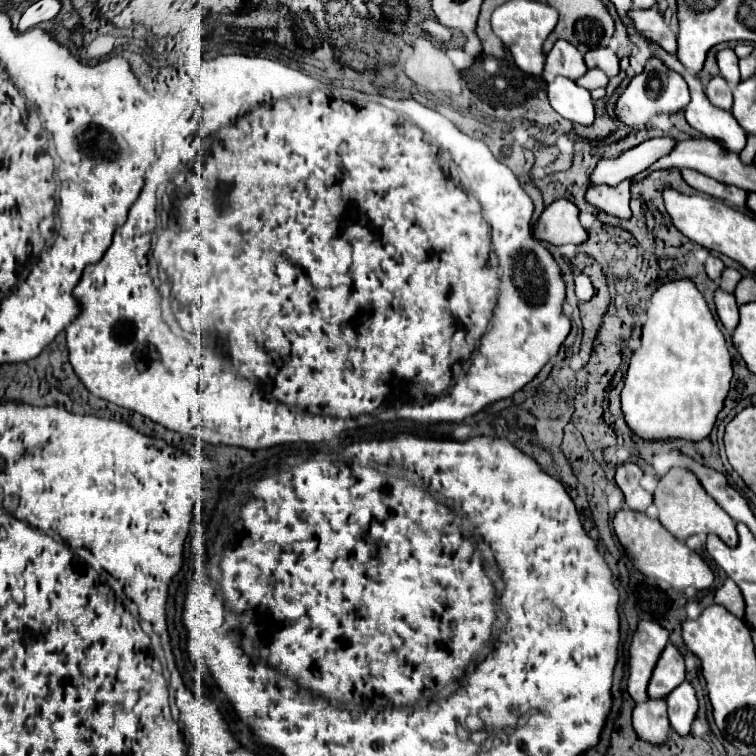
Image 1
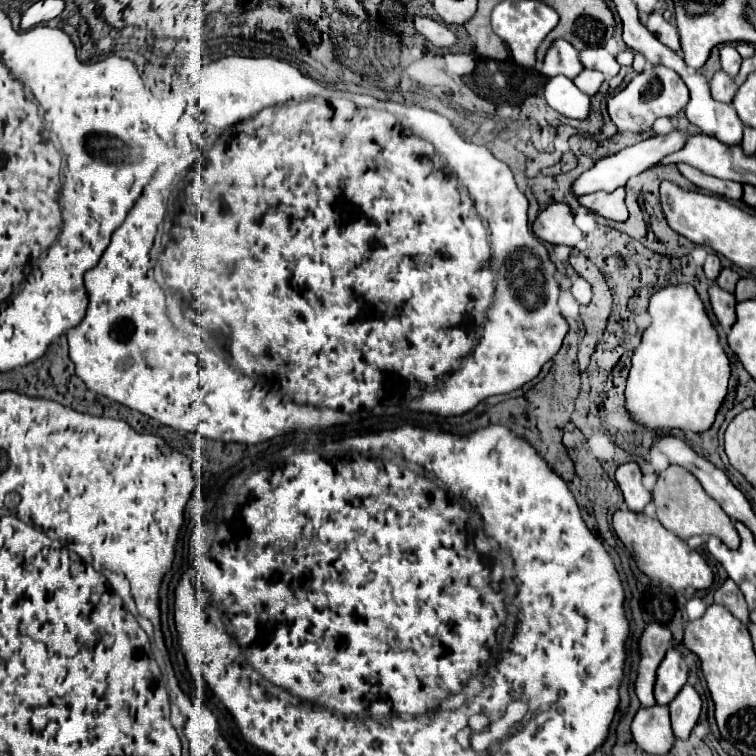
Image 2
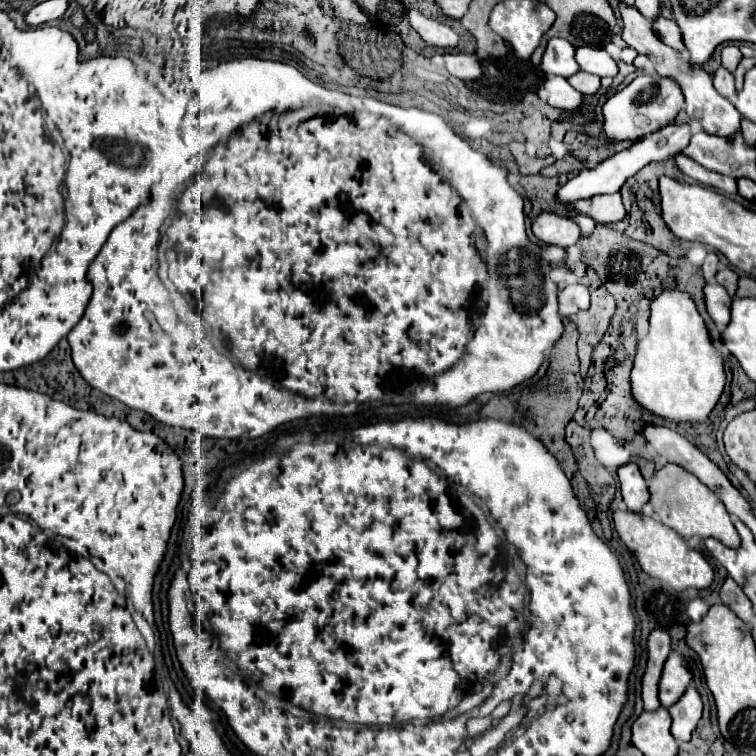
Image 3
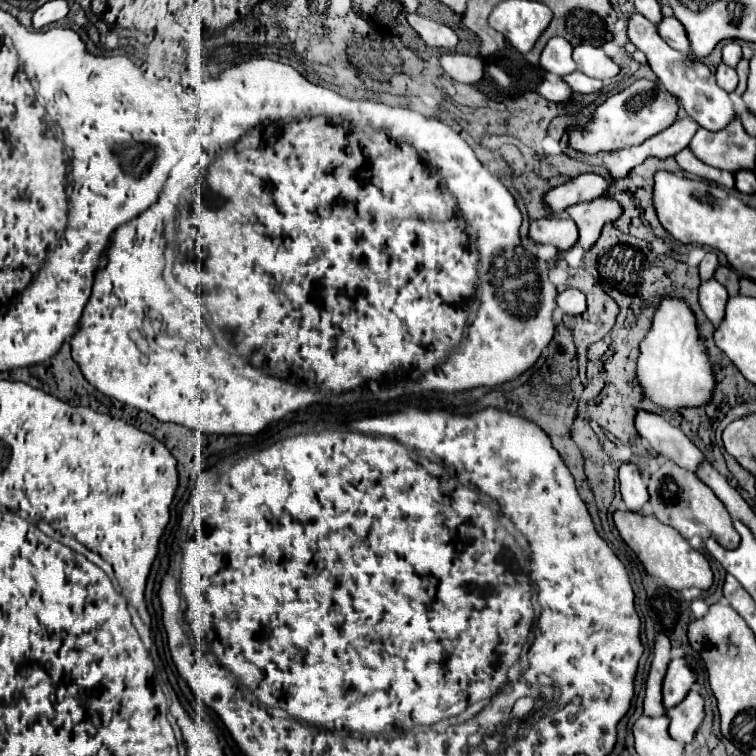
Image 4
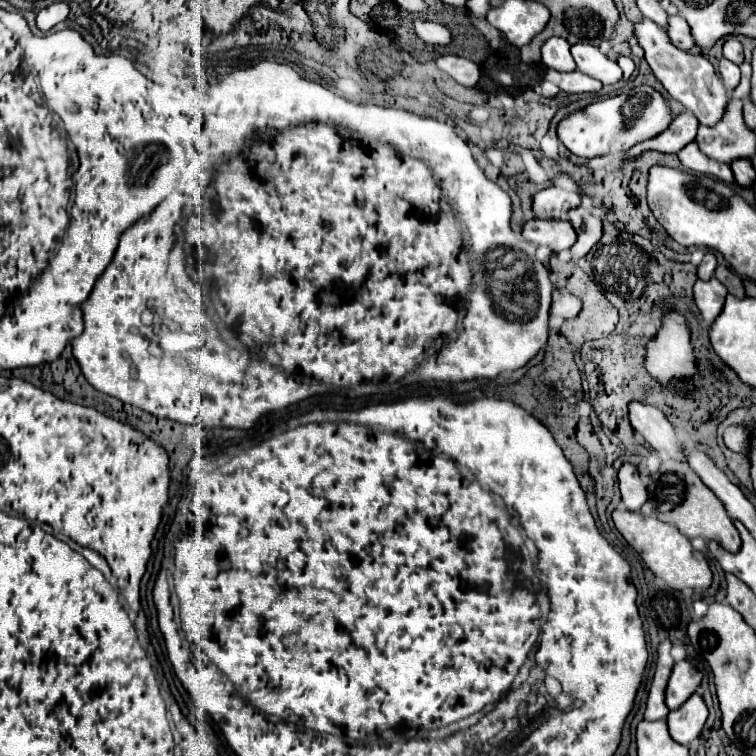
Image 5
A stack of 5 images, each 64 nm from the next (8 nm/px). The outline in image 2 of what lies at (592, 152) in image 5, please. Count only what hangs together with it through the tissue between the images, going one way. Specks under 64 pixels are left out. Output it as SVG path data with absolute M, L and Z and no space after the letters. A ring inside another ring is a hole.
M654 66L650 70L640 72L622 92L608 98L608 116L618 128L618 134L622 132L636 132L642 134L644 128L650 128L656 118L672 118L676 116L688 102L688 88L680 80L680 76L664 66Z

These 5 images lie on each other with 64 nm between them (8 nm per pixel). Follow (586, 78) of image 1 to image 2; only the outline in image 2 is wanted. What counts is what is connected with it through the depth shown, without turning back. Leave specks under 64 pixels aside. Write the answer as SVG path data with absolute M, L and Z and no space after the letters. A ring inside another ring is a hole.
M582 70L572 82L574 82L582 92L586 92L588 96L594 96L594 94L600 90L600 86L602 86L604 76L602 76L600 72L596 72L596 70Z

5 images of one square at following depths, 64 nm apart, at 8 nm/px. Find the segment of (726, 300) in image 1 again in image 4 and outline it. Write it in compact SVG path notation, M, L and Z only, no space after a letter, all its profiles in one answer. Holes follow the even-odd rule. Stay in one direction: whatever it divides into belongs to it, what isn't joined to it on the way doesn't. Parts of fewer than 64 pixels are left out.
M704 282L698 288L698 302L700 302L700 308L706 314L706 318L714 326L718 326L722 322L724 310L726 310L726 288L718 282L714 282L714 284Z

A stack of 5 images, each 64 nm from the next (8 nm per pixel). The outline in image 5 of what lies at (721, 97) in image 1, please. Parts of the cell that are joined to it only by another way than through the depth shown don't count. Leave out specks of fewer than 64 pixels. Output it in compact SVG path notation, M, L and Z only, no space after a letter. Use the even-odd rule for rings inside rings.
M720 60L720 76L722 76L722 80L728 84L728 86L732 86L732 88L736 88L738 86L738 82L740 82L740 68L738 68L738 64L732 64L730 60Z

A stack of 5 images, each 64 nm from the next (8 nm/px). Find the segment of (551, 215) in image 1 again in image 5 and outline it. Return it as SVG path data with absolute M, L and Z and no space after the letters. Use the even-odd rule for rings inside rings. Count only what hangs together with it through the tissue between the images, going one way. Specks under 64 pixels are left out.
M528 220L522 236L536 246L550 246L554 254L572 248L576 242L576 232L568 220Z

